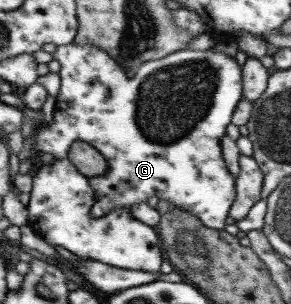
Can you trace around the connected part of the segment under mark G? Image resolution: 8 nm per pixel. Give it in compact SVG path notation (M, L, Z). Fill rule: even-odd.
M74 43L60 45L51 55L52 59L58 61L61 67L57 73L60 79L59 90L55 95L52 124L38 124L36 136L34 136L34 140L31 143L33 146L32 151L35 150L38 155L49 153L56 158L66 157L67 149L74 140L82 140L88 143L88 145L91 145L96 151L99 151L107 163L106 173L104 175L98 175L98 177L88 178L88 183L90 183L95 197L94 207L100 209L100 215L106 215L109 211L113 210L113 207L129 208L135 203L140 203L141 201L146 202L148 197L154 195L158 199L169 201L178 209L189 212L195 218L198 218L206 227L222 230L224 221L229 216L229 207L235 198L235 178L228 173L228 168L221 154L219 141L220 137L225 134L226 126L228 123L231 123L231 117L236 104L242 98L241 68L236 64L236 60L226 56L223 52L213 51L212 48L203 51L186 48L175 51L160 59L141 63L134 69L135 73L132 77L126 77L124 74L126 69L118 65L107 53L94 46L78 46Z

